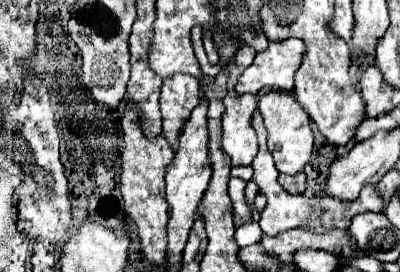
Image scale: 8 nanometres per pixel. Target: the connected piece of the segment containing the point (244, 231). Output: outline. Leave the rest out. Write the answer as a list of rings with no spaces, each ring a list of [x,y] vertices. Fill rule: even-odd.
[[[245,223],[235,230],[235,241],[239,247],[257,244],[261,241],[262,230],[258,223]]]

